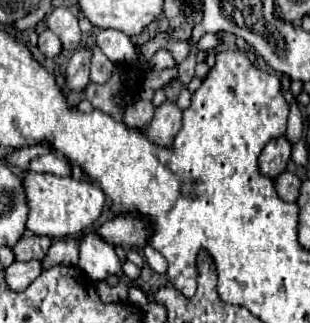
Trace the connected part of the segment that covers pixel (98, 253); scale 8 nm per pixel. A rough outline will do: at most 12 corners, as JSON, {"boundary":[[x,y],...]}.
{"boundary":[[94,232],[80,244],[78,268],[90,280],[122,276],[114,246]]}

